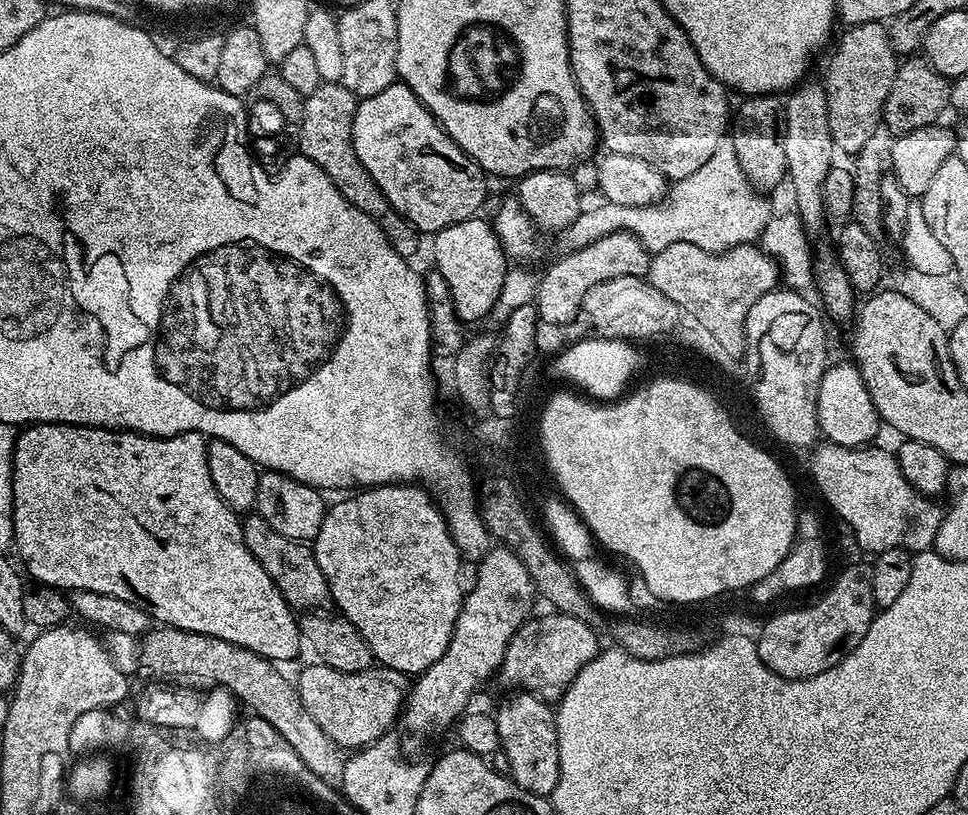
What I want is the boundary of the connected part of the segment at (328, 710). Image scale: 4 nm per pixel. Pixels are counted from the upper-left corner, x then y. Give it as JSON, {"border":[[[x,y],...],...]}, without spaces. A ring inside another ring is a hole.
{"border":[[[312,662],[309,668],[304,668],[300,672],[298,691],[304,708],[314,718],[314,722],[322,726],[322,730],[332,739],[333,744],[338,745],[341,750],[359,750],[385,735],[392,723],[397,723],[402,705],[408,699],[410,680],[405,673],[383,666],[373,666],[361,672],[343,672],[319,662]]]}

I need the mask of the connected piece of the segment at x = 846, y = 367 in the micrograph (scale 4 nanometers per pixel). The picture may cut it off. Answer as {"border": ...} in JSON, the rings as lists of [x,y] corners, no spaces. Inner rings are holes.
{"border":[[[833,363],[824,371],[824,377],[818,386],[816,413],[820,431],[831,443],[847,448],[862,448],[875,441],[872,439],[879,434],[880,428],[882,429],[882,421],[855,363],[847,363]]]}

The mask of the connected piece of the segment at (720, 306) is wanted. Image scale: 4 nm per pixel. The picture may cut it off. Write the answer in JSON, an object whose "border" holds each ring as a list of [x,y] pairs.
{"border":[[[674,242],[674,246],[666,246],[666,250],[652,256],[646,279],[679,308],[696,312],[732,352],[746,352],[744,327],[750,306],[777,287],[781,271],[776,260],[755,243],[734,246],[725,252],[707,252],[690,246],[690,242]]]}

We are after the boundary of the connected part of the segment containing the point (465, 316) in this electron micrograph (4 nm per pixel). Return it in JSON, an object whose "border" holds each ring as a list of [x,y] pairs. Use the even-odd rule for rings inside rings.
{"border":[[[481,218],[454,222],[431,237],[432,256],[436,259],[435,271],[446,278],[454,302],[454,310],[465,325],[475,320],[488,320],[498,294],[502,294],[502,282],[510,267],[510,257],[500,243],[495,227]]]}

